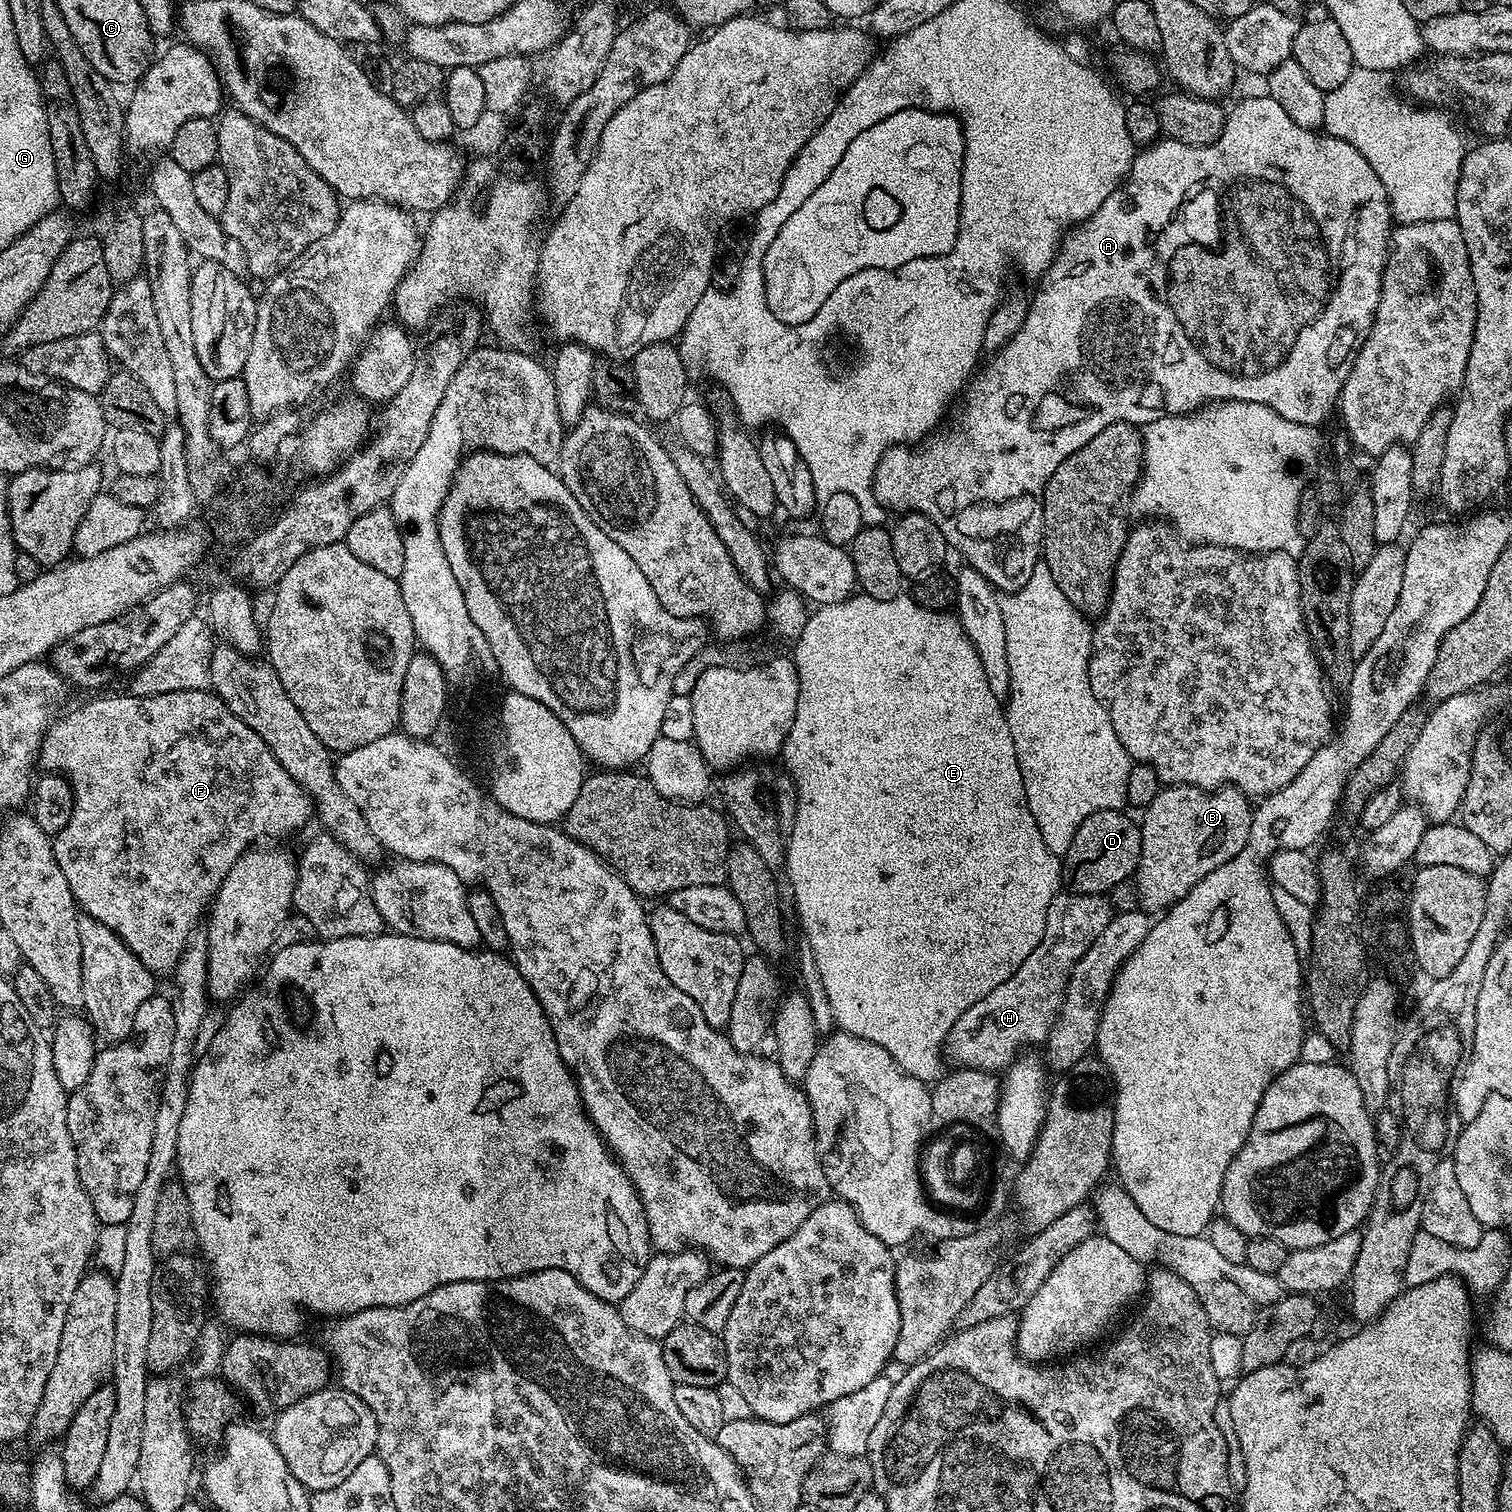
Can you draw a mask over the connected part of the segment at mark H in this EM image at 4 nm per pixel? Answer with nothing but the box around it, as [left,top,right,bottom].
[942,890,1114,1074]

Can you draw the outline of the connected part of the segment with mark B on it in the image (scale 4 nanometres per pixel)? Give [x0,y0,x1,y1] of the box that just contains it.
[1134,784,1253,914]

